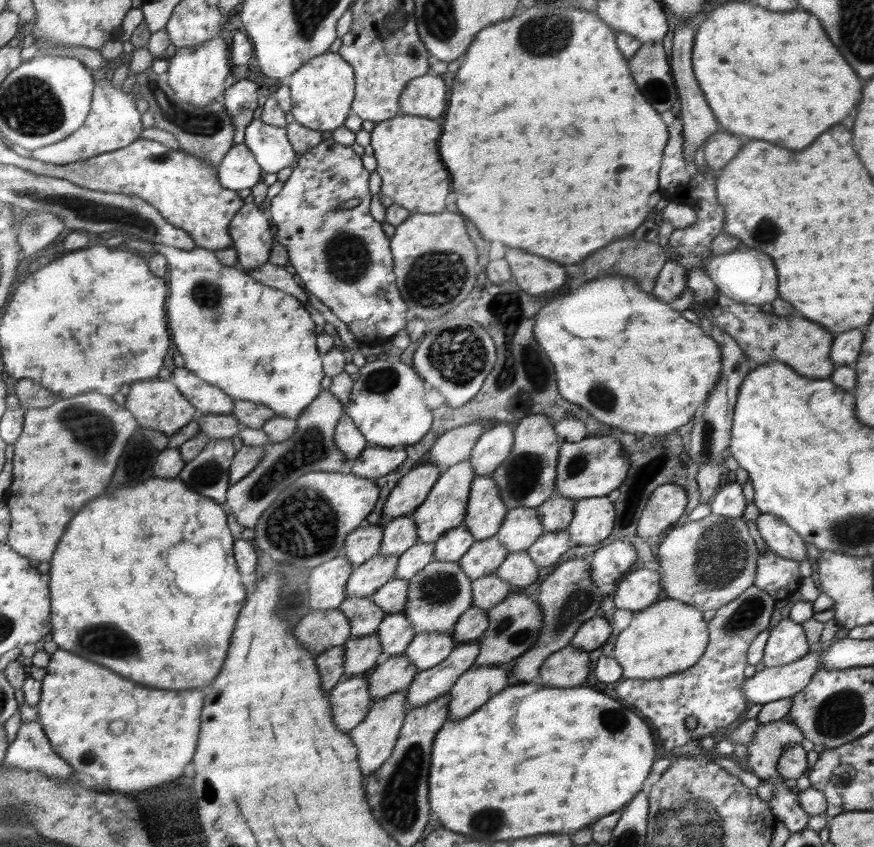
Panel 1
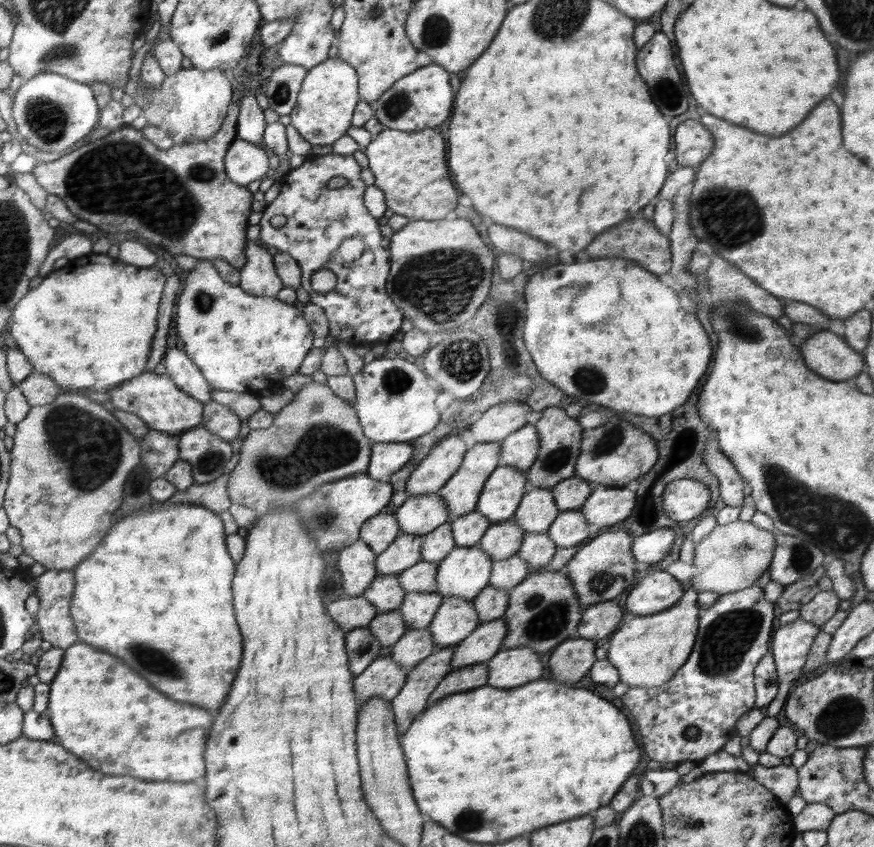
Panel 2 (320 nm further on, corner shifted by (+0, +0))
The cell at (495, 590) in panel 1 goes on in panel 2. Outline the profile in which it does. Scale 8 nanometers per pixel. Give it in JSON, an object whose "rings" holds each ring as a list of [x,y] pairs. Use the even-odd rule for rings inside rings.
{"rings":[[[516,554],[508,559],[492,563],[489,584],[509,592],[530,573],[527,562]]]}

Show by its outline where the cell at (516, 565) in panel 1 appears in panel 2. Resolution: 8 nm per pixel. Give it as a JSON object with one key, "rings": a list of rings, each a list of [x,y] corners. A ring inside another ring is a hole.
{"rings":[[[547,532],[525,533],[517,555],[527,562],[530,572],[536,572],[538,568],[546,566],[546,563],[552,560],[555,552],[556,546]]]}

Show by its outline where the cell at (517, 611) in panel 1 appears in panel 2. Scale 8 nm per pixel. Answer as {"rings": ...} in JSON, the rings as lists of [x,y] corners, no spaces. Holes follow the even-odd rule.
{"rings":[[[564,571],[531,572],[520,584],[509,591],[508,608],[503,616],[509,627],[504,647],[528,647],[536,652],[554,649],[580,626],[584,614],[573,581]]]}

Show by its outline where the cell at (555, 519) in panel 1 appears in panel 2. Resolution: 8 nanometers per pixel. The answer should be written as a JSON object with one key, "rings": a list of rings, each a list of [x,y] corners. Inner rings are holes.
{"rings":[[[578,476],[570,477],[552,487],[551,491],[560,512],[580,509],[593,492],[593,484]]]}

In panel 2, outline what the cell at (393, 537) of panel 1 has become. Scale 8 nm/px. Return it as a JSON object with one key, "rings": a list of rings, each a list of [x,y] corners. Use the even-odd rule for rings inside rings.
{"rings":[[[438,493],[409,496],[394,516],[400,532],[423,536],[449,520],[447,502]]]}

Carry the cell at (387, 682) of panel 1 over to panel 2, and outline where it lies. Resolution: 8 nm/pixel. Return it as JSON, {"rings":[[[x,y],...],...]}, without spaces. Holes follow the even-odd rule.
{"rings":[[[429,627],[407,630],[398,642],[392,645],[388,655],[404,668],[412,669],[436,651],[436,644]]]}

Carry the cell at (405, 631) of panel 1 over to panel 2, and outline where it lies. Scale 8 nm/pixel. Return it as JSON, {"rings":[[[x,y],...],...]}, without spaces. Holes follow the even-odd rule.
{"rings":[[[409,592],[399,610],[403,614],[407,630],[423,629],[432,622],[444,601],[435,592]]]}

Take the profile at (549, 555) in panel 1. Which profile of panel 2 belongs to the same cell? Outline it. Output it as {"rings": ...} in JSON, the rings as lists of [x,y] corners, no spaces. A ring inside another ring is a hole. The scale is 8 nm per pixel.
{"rings":[[[580,509],[564,511],[556,518],[556,522],[547,530],[550,540],[560,548],[570,548],[582,542],[590,532],[590,524]]]}

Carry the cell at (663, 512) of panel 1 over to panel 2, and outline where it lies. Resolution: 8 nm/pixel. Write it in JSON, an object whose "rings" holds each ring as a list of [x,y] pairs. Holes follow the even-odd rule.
{"rings":[[[693,478],[676,479],[666,485],[662,498],[666,516],[684,522],[708,510],[710,489],[706,483]]]}

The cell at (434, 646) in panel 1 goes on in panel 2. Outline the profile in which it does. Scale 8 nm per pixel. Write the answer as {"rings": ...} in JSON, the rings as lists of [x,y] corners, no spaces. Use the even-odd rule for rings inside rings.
{"rings":[[[446,598],[428,626],[436,649],[454,647],[464,642],[480,625],[477,609],[470,600]]]}

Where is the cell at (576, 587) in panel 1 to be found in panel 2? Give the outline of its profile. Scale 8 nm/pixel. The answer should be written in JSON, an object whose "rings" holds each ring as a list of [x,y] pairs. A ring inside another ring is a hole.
{"rings":[[[606,531],[582,546],[566,564],[564,573],[573,581],[582,608],[613,601],[633,586],[637,561],[632,552],[634,537],[628,532]]]}

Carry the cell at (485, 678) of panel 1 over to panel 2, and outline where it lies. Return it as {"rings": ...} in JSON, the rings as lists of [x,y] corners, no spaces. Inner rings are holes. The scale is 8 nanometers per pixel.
{"rings":[[[528,647],[503,648],[486,664],[489,667],[489,680],[486,685],[499,689],[521,687],[542,676],[539,654]]]}

